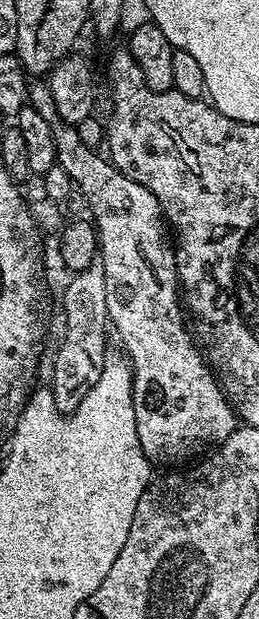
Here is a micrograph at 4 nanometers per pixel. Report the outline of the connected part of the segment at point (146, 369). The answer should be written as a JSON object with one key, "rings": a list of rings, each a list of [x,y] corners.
{"rings":[[[37,81],[33,87],[33,99],[31,105],[43,117],[43,121],[53,124],[53,136],[55,137],[55,153],[57,154],[56,166],[63,168],[72,179],[73,186],[83,198],[89,202],[89,207],[93,210],[92,218],[95,220],[97,228],[97,241],[99,244],[99,258],[103,265],[103,273],[107,277],[107,313],[109,314],[109,323],[117,330],[117,335],[121,338],[124,354],[127,356],[130,367],[133,368],[133,400],[135,401],[135,429],[139,433],[139,445],[143,449],[143,453],[149,458],[150,464],[157,463],[173,463],[169,465],[181,465],[192,455],[200,456],[202,453],[208,452],[210,449],[216,448],[223,441],[227,441],[227,437],[231,437],[231,433],[236,431],[239,426],[237,415],[233,411],[233,406],[226,399],[224,391],[221,390],[221,384],[218,376],[214,375],[204,354],[200,350],[193,348],[193,339],[189,336],[189,331],[185,328],[186,316],[183,314],[183,303],[179,298],[179,284],[177,282],[177,256],[174,248],[165,240],[166,228],[163,226],[163,216],[161,206],[155,197],[155,193],[151,193],[151,189],[147,189],[143,185],[139,185],[139,181],[131,181],[131,177],[127,177],[119,169],[115,169],[112,163],[104,154],[96,155],[87,144],[81,143],[83,138],[82,132],[78,130],[74,124],[63,123],[58,121],[57,110],[55,109],[55,101],[51,98],[51,89],[48,82]]]}

